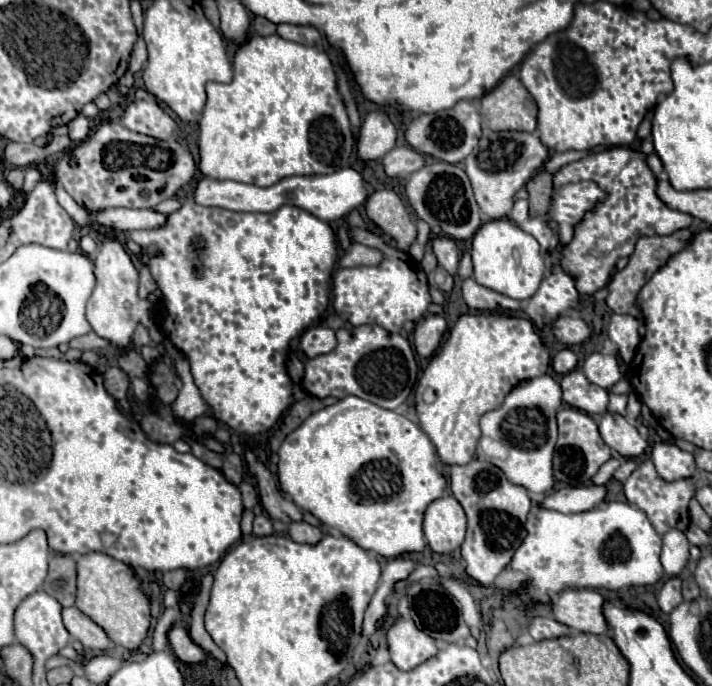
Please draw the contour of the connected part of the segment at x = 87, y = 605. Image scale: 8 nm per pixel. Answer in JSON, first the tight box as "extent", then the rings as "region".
{"extent":[75,552,151,650],"region":[[[89,552],[79,556],[77,560],[77,602],[75,606],[87,614],[95,624],[99,624],[107,636],[125,650],[137,650],[149,632],[151,614],[149,614],[149,598],[141,588],[135,572],[101,552]]]}

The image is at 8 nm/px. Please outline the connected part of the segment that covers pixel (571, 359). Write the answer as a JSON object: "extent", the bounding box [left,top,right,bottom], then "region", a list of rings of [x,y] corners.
{"extent":[551,350,577,374],"region":[[[561,350],[553,356],[553,362],[551,362],[551,368],[557,372],[557,374],[567,374],[571,372],[573,368],[577,366],[577,356],[571,352],[571,350]]]}

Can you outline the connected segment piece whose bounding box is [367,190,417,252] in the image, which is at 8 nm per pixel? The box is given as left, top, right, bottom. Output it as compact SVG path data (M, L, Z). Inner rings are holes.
M379 190L369 196L367 216L385 234L395 238L397 248L403 252L407 252L417 238L417 226L411 222L407 206L393 190Z

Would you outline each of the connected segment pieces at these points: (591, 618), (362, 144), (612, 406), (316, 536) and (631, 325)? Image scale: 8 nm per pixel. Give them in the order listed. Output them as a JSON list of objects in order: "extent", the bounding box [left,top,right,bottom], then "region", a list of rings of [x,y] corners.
[{"extent":[553,590,609,634],"region":[[[565,590],[553,604],[555,618],[573,632],[605,634],[609,632],[605,614],[605,598],[597,590]]]},{"extent":[357,112,397,162],"region":[[[369,112],[359,128],[357,158],[361,162],[381,160],[397,142],[397,128],[383,112]]]},{"extent":[607,394,627,416],"region":[[[611,394],[609,396],[609,406],[607,406],[609,412],[615,412],[615,414],[623,416],[625,406],[627,406],[627,396],[623,396],[623,394]]]},{"extent":[287,522,323,544],"region":[[[291,522],[287,528],[287,534],[293,542],[299,542],[299,544],[317,544],[323,538],[323,532],[307,522]]]},{"extent":[607,314,641,364],"region":[[[613,314],[607,326],[607,336],[613,344],[617,344],[617,352],[619,358],[629,364],[639,342],[641,342],[641,334],[639,334],[639,326],[641,322],[629,314]]]}]

